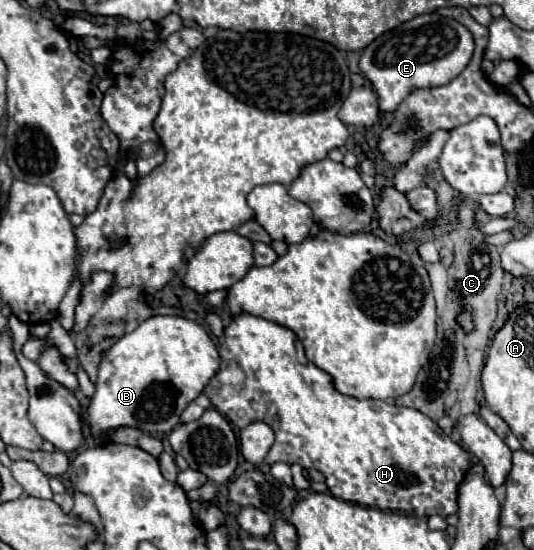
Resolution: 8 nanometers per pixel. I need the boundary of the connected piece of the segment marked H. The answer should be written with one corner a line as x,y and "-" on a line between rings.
251,314
235,316
229,328
223,332
219,354
223,364
237,364
245,372
247,380
241,390
211,380
203,394
227,420
239,428
257,420
267,422
273,428
275,444
265,456
265,464
285,462
301,464
303,468
315,468
325,476
329,492
335,498
343,498
347,502
381,510
401,510
419,518
429,518
433,514
445,518
457,514
457,492
467,476
467,470
473,466
473,460
469,452
453,442
431,418
419,410
395,406
383,400
357,400
339,394
333,388
331,376
307,360
299,338
289,328
265,318

